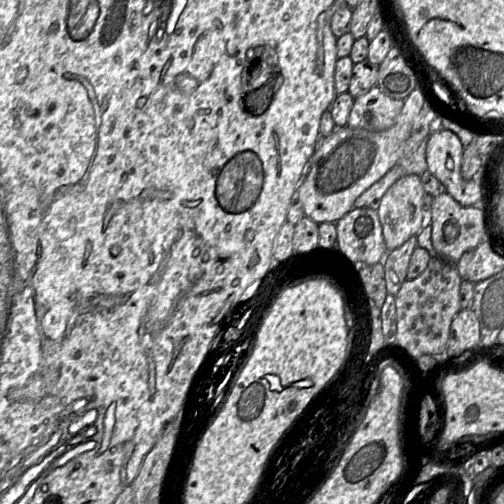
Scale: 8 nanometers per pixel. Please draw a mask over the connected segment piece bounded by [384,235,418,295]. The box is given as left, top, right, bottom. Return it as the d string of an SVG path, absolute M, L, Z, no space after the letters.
M414 235L385 256L384 272L388 294L396 295L406 280L409 261L416 247L418 247L417 235Z

